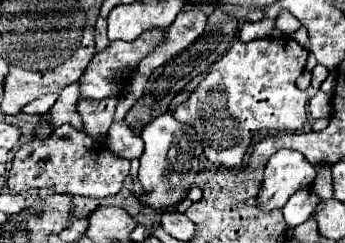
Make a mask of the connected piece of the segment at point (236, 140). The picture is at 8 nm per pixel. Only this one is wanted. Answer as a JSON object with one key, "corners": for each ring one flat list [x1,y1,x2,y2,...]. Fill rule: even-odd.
{"corners":[[260,38,252,42,234,42,232,48,210,68,208,76,194,88,190,98,182,102,172,114,176,120,194,126,198,134,204,136,202,146,210,162,226,168,238,168,250,146,250,138,256,130,300,130,308,118,306,102,308,94,296,88,296,78,304,72,306,66,306,48,302,48,294,38]]}

